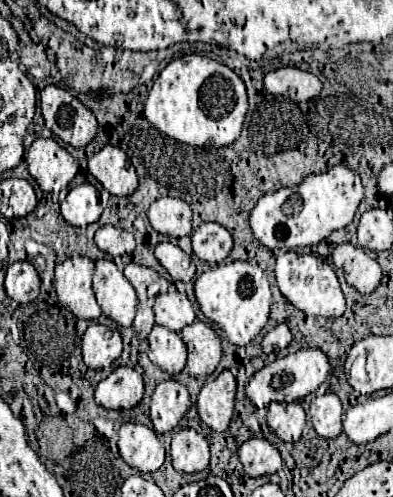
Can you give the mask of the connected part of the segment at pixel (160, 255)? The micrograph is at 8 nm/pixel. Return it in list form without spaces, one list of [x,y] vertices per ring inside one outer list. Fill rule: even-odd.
[[[162,241],[156,245],[156,251],[154,251],[156,259],[160,261],[160,265],[172,275],[172,279],[178,279],[178,281],[192,281],[194,279],[194,263],[190,259],[188,253],[184,253],[178,245],[170,243],[170,241]]]

